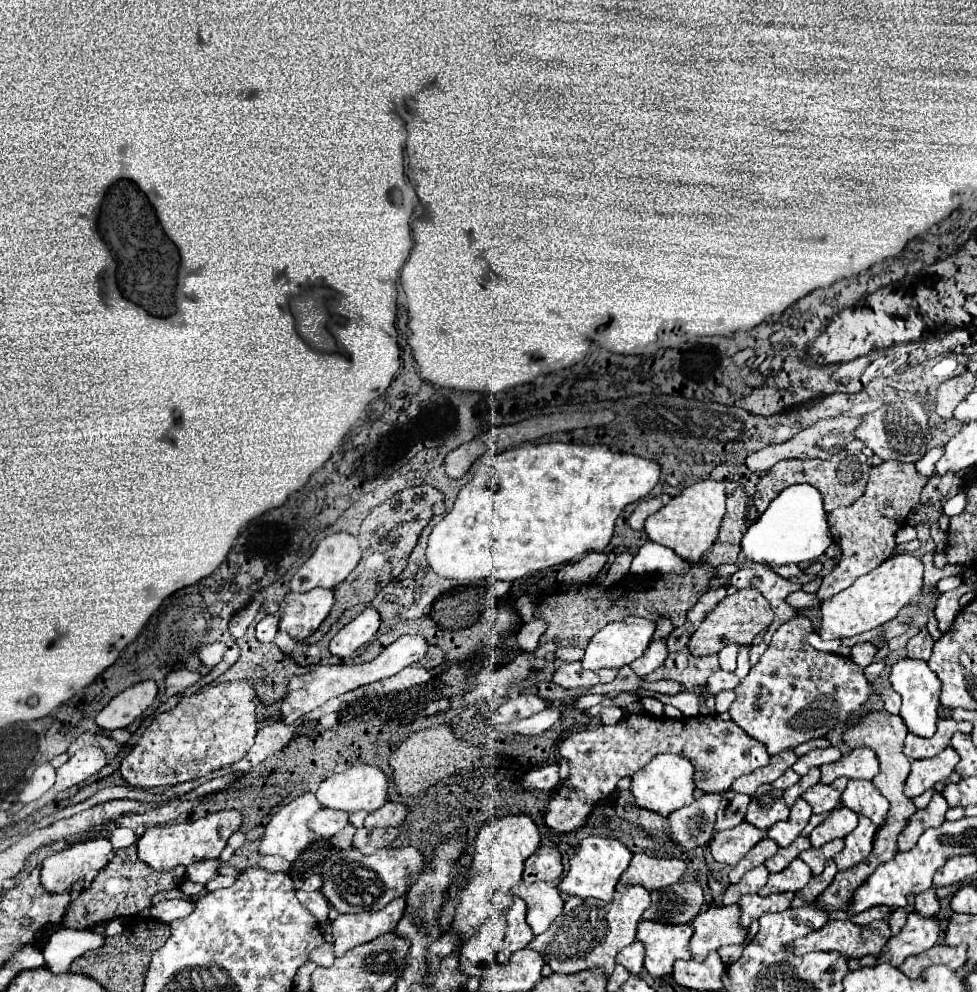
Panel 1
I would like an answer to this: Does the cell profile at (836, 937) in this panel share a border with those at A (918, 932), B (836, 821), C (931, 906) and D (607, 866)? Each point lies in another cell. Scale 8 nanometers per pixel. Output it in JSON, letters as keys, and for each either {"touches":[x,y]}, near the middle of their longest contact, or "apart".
{"A":{"touches":[879,953]},"B":"apart","C":"apart","D":"apart"}

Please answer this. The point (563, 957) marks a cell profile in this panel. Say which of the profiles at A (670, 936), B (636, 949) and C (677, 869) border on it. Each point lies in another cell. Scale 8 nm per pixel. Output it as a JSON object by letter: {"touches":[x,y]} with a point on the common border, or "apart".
{"A":{"touches":[635,928]},"B":{"touches":[621,949]},"C":{"touches":[634,884]}}

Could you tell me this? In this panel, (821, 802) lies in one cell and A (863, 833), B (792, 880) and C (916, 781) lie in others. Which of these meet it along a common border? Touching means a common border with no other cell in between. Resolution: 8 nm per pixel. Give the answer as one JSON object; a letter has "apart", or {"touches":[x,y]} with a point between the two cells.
{"A":"apart","B":"apart","C":"apart"}

